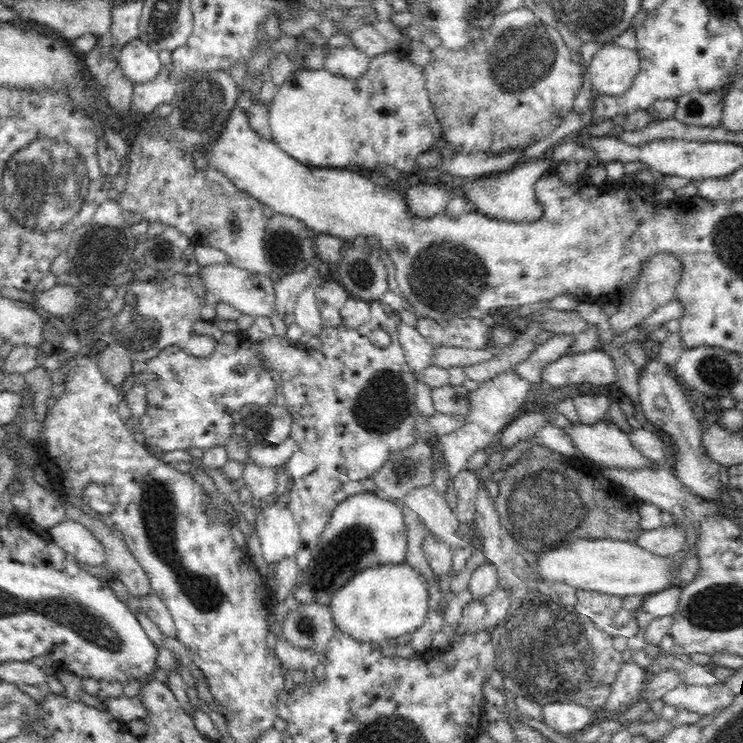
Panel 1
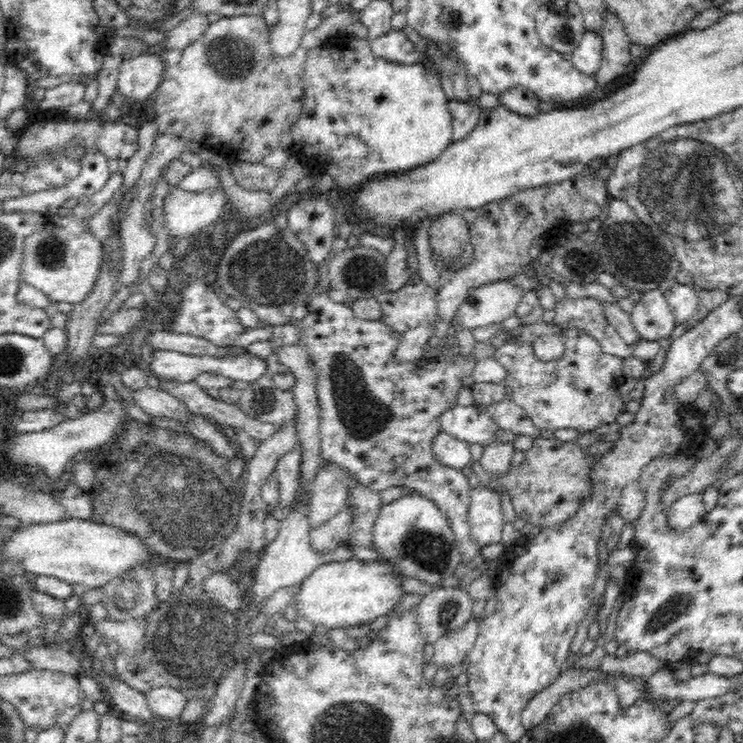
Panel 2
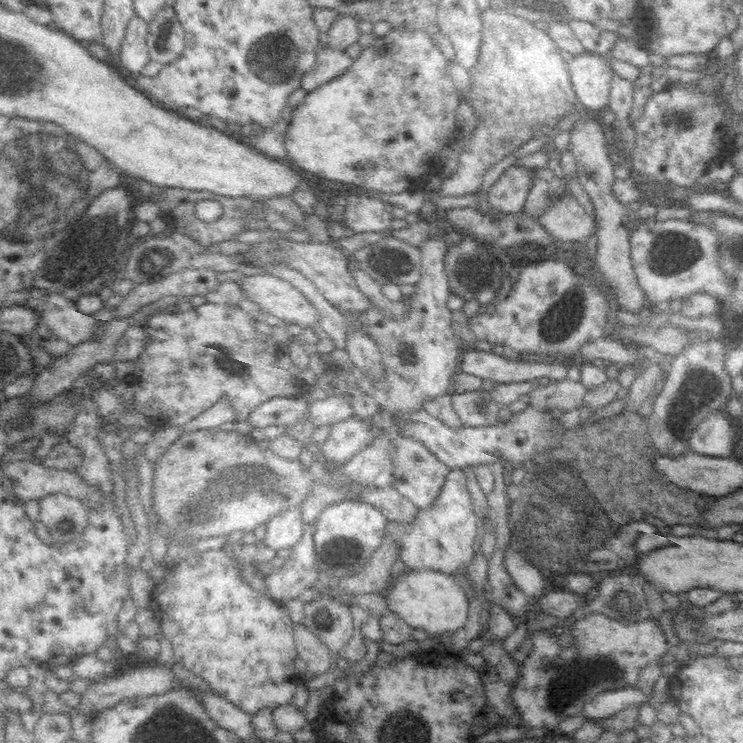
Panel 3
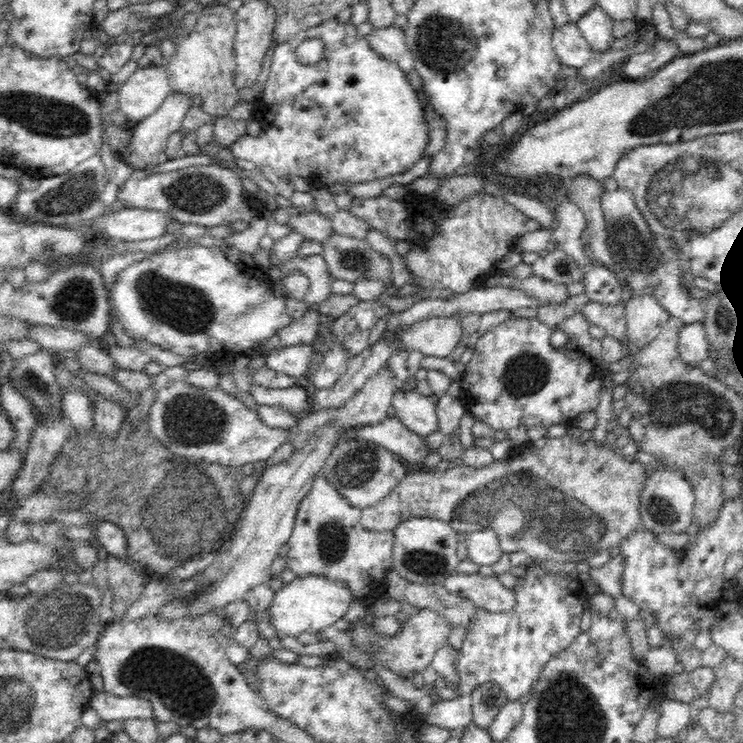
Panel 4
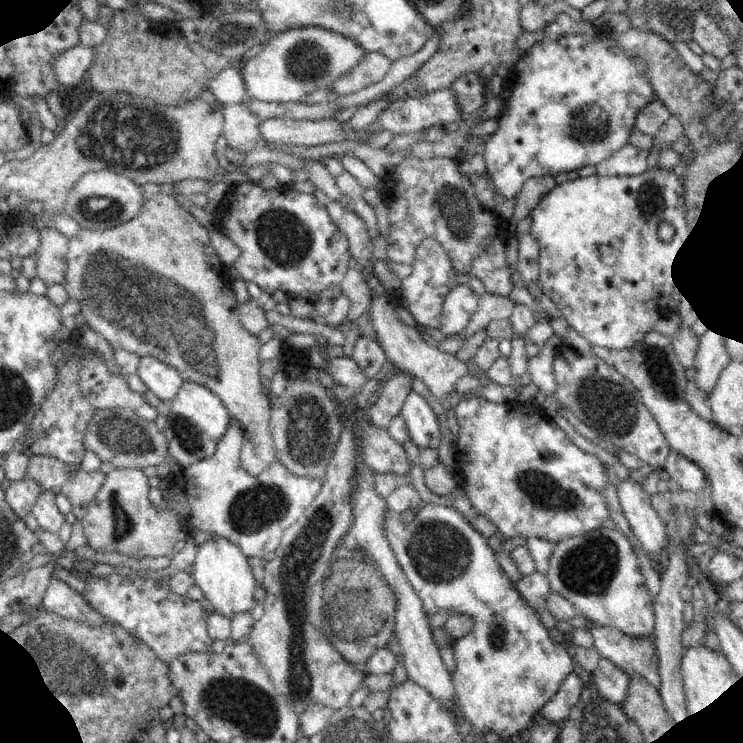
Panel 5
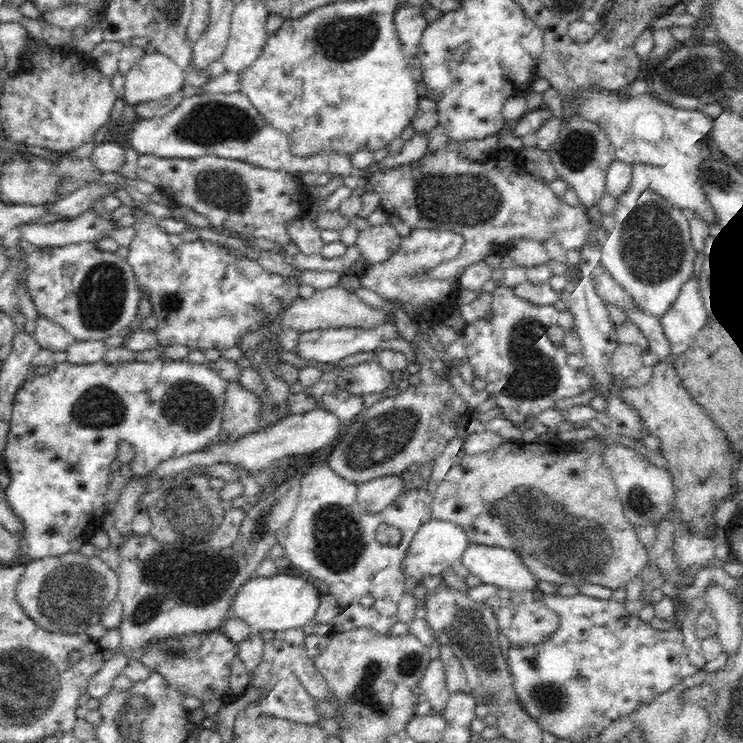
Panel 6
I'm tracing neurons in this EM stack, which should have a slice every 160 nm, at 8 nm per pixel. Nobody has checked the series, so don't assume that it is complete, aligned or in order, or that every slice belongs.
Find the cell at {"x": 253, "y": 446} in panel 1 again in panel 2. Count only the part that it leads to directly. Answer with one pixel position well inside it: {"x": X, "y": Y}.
{"x": 467, "y": 423}

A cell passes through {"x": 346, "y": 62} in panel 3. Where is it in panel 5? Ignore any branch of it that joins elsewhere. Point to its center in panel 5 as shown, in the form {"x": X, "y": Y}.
{"x": 627, "y": 161}

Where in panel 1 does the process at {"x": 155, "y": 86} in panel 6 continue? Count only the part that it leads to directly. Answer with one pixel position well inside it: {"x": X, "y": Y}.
{"x": 612, "y": 71}

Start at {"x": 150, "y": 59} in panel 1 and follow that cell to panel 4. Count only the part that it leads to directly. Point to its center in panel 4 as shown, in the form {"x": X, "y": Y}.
{"x": 593, "y": 28}

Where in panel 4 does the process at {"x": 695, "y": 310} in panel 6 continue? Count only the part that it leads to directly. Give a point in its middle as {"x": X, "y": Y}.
{"x": 692, "y": 343}

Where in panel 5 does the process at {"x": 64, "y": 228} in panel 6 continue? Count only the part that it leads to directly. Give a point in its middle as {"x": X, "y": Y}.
{"x": 650, "y": 530}

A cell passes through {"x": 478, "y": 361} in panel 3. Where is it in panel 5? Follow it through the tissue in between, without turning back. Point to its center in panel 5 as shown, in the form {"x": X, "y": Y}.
{"x": 419, "y": 419}

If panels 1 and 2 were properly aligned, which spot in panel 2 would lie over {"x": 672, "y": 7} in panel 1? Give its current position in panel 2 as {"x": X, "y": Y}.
{"x": 70, "y": 10}

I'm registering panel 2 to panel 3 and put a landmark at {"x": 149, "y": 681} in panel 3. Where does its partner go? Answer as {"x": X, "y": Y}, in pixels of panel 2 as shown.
{"x": 593, "y": 671}

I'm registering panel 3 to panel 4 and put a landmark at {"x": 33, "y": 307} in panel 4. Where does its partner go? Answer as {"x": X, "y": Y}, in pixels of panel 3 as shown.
{"x": 688, "y": 314}

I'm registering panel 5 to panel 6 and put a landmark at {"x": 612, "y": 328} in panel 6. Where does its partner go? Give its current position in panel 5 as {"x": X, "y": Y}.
{"x": 272, "y": 136}

